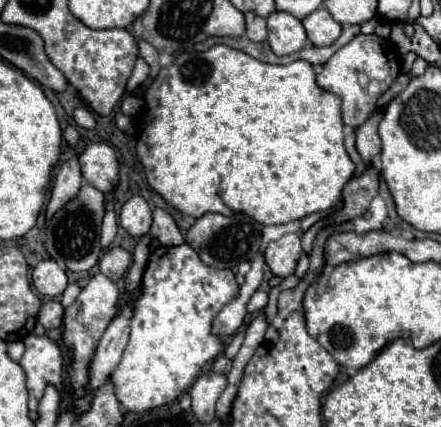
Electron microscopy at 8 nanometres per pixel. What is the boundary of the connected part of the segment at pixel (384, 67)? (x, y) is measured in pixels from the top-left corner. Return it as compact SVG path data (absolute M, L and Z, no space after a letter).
M358 34L352 42L340 48L316 76L320 88L342 98L342 120L346 126L352 126L354 130L360 128L376 112L378 98L390 88L390 84L400 74L398 52L390 45L388 40L376 34Z

